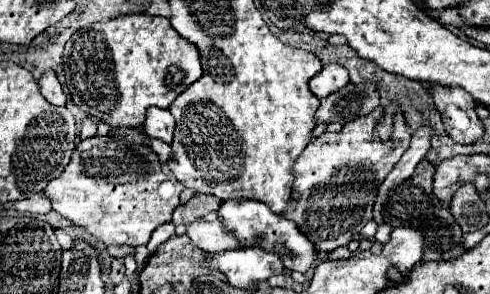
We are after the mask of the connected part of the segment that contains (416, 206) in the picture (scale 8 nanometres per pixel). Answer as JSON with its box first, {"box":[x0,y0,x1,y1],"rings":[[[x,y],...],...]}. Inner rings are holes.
{"box":[384,161,466,261],"rings":[[[420,161],[416,167],[414,175],[400,185],[400,189],[392,189],[388,193],[388,199],[384,203],[384,221],[392,227],[414,227],[424,235],[426,251],[422,261],[444,261],[444,259],[456,259],[464,255],[466,247],[462,245],[462,229],[456,223],[456,219],[450,213],[450,207],[444,205],[442,201],[436,201],[436,195],[432,193],[432,183],[434,183],[434,171],[430,161]]]}

